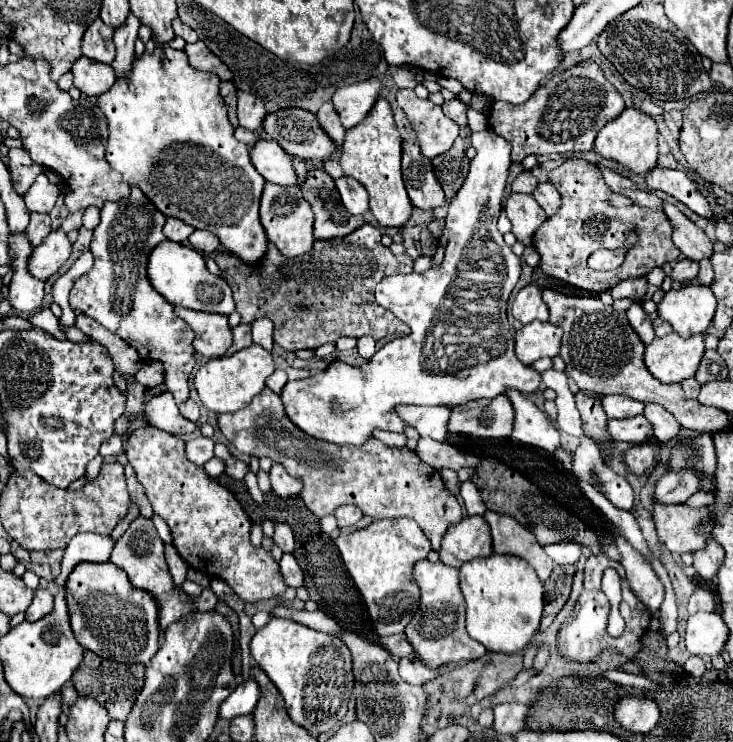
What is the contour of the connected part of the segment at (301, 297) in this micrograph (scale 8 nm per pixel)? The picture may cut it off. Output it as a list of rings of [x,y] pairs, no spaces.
[[[362,225],[346,237],[316,239],[310,251],[294,259],[280,255],[276,247],[272,247],[270,243],[264,257],[254,265],[240,261],[236,255],[228,251],[224,253],[218,251],[214,261],[224,271],[224,279],[234,291],[234,303],[236,303],[236,311],[242,315],[242,323],[252,323],[260,317],[268,317],[274,323],[274,343],[286,351],[316,349],[324,343],[336,343],[340,337],[360,339],[370,335],[376,341],[382,341],[386,337],[410,335],[410,327],[374,301],[374,285],[388,275],[412,273],[414,261],[410,255],[394,255],[390,249],[386,249],[380,243],[380,239],[382,239],[380,229],[372,225]]]

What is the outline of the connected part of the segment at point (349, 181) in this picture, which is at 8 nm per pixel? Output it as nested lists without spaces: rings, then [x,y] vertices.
[[[340,177],[336,179],[336,187],[340,191],[342,203],[352,215],[362,215],[368,211],[368,193],[366,189],[352,177]]]

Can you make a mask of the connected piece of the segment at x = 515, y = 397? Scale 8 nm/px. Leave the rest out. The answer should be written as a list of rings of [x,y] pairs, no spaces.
[[[508,389],[506,397],[514,405],[514,431],[512,437],[520,443],[538,447],[542,451],[554,451],[554,447],[560,443],[560,433],[558,429],[550,423],[544,411],[540,411],[530,397],[516,389]]]

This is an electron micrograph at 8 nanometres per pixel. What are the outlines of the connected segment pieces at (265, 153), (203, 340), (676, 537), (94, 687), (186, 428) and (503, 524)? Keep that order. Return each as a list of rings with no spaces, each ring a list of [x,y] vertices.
[[[262,137],[252,149],[250,159],[256,171],[276,185],[296,185],[296,173],[292,169],[292,159],[284,155],[282,147],[278,143],[272,143],[272,139]]]
[[[182,307],[176,309],[176,315],[180,315],[180,319],[184,319],[196,333],[194,349],[200,355],[208,359],[222,357],[232,345],[232,329],[228,325],[228,317],[218,313],[188,311]]]
[[[654,505],[654,525],[660,541],[668,551],[682,555],[704,547],[706,537],[696,535],[696,519],[700,509],[688,509],[686,505]]]
[[[86,651],[80,667],[72,675],[72,685],[76,687],[78,695],[94,697],[100,705],[104,705],[112,719],[124,721],[132,709],[132,703],[136,701],[136,695],[140,693],[140,687],[144,685],[144,665],[140,665],[140,663],[120,665],[120,663],[102,659],[98,655],[94,655],[92,651]]]
[[[168,391],[150,397],[144,403],[144,419],[154,425],[160,431],[166,431],[170,435],[186,435],[192,433],[196,429],[196,425],[192,421],[188,421],[186,417],[180,415],[172,395],[168,395]]]
[[[486,511],[484,519],[488,521],[492,529],[494,553],[516,555],[528,561],[530,567],[538,573],[540,581],[546,581],[550,577],[554,563],[552,559],[548,559],[542,545],[536,541],[536,537],[526,527],[522,527],[520,523],[516,523],[516,519],[508,515],[492,513],[492,511]]]

